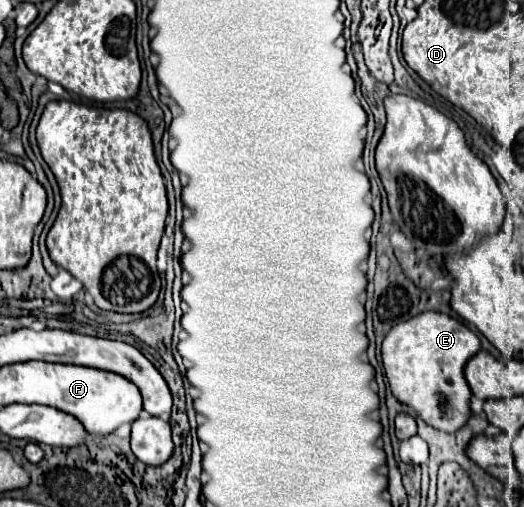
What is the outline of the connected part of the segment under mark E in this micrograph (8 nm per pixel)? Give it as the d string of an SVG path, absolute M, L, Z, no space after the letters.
M423 312L389 330L381 346L381 360L395 400L413 408L431 428L453 434L471 416L469 402L473 394L463 376L463 368L479 350L478 334L463 321L441 312Z

